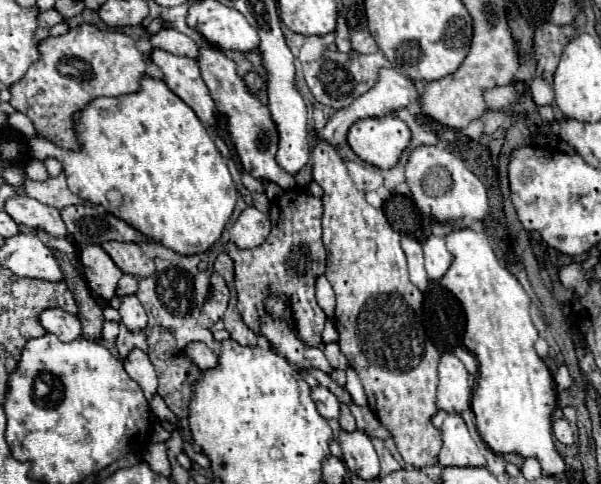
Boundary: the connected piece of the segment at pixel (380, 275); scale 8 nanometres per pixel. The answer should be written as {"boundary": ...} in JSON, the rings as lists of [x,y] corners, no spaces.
{"boundary":[[[312,132],[312,168],[314,180],[322,186],[324,196],[324,214],[322,214],[322,230],[324,230],[324,246],[328,252],[326,262],[326,278],[336,292],[336,314],[334,326],[340,334],[340,350],[348,358],[350,366],[358,372],[362,386],[368,396],[370,410],[378,416],[378,420],[392,432],[398,452],[404,462],[422,468],[436,464],[436,456],[442,448],[440,430],[434,428],[432,416],[438,412],[436,406],[436,386],[438,386],[438,362],[440,352],[434,344],[424,336],[424,326],[420,320],[422,314],[422,292],[408,280],[406,258],[400,248],[400,234],[392,230],[384,212],[366,202],[364,194],[356,190],[352,184],[344,160],[338,156],[332,144],[324,144],[316,132]]]}

